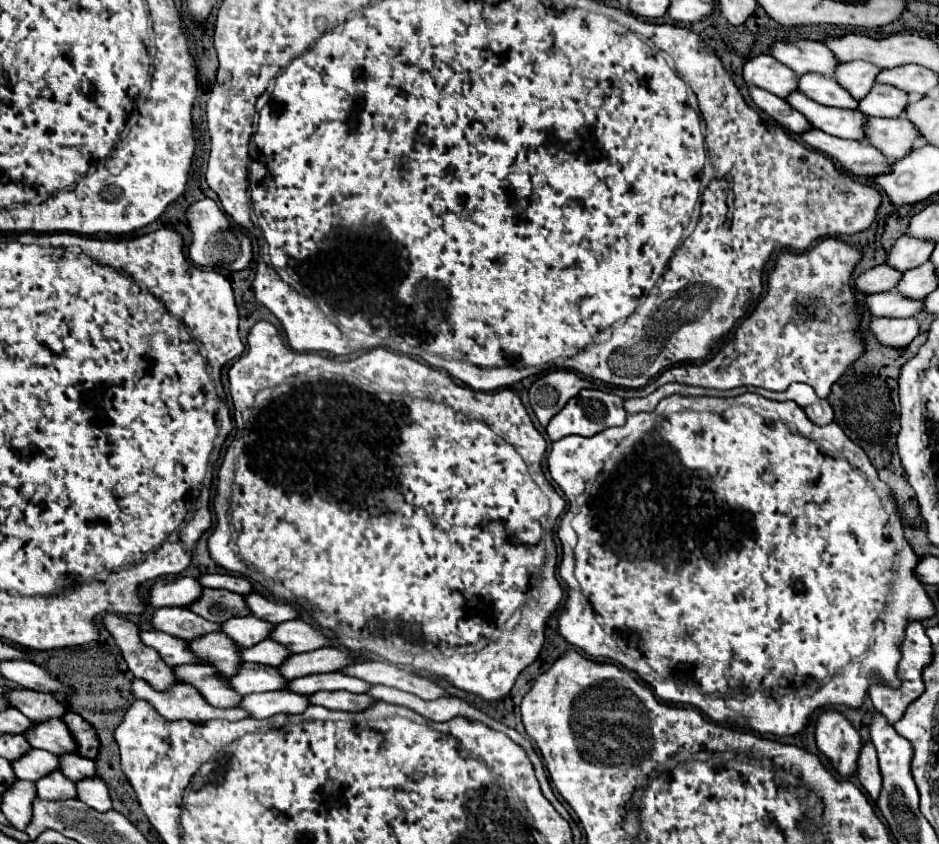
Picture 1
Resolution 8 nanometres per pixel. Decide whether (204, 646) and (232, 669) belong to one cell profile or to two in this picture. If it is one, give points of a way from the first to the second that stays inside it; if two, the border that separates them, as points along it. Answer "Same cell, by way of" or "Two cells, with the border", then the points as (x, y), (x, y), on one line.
Same cell, by way of (232, 659)

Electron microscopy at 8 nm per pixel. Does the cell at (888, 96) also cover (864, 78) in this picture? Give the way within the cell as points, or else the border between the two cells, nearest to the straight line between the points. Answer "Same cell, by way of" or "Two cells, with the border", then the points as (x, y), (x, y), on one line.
Two cells, with the border (859, 100), (863, 99), (864, 97), (866, 97), (866, 95), (870, 94), (870, 91), (872, 90), (872, 87), (875, 87), (876, 82)

